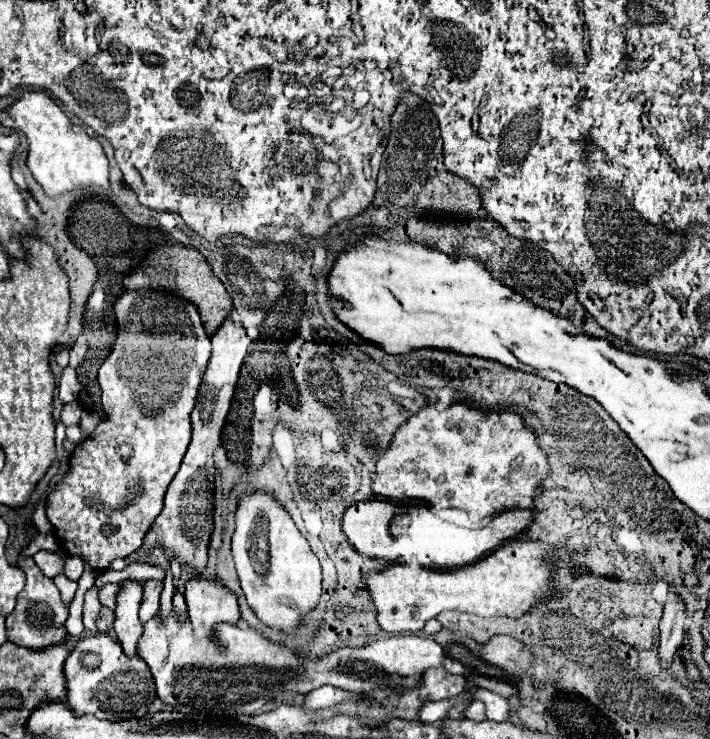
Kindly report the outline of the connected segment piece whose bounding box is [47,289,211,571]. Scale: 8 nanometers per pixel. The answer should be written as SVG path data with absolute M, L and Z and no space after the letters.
M135 289L125 291L113 303L113 311L117 317L117 339L97 375L107 417L75 447L71 455L71 473L51 495L47 507L47 519L55 527L63 551L85 559L95 571L105 571L111 561L135 553L143 545L147 529L161 513L167 485L179 471L179 461L191 441L189 415L195 407L195 395L211 355L211 341L199 311L183 297L167 291Z

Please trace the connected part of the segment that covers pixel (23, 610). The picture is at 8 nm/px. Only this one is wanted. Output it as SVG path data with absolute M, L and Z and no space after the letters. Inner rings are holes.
M19 559L19 567L25 571L27 583L23 591L17 595L17 605L13 613L7 615L7 641L27 649L45 649L49 645L57 645L67 637L63 623L67 619L69 607L63 605L59 589L49 577L41 573L41 569L35 565L33 559ZM49 613L53 615L49 617Z

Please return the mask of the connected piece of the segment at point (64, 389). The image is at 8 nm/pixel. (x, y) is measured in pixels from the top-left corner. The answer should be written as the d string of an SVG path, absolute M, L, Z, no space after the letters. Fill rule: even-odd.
M65 367L63 373L61 373L61 381L59 381L59 395L57 399L65 405L65 403L71 403L79 393L79 379L77 379L77 373L73 367Z

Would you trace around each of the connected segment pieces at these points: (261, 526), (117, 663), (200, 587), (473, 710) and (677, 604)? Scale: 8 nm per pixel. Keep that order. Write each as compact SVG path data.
M245 491L239 495L231 551L241 587L257 617L271 629L297 629L299 619L319 601L321 565L307 539L299 533L291 515L273 493Z
M107 633L83 637L65 661L69 707L81 715L95 715L97 719L121 721L139 719L149 713L155 701L155 681L147 663L137 655L127 657L117 639Z
M193 577L185 583L183 595L195 637L209 637L211 629L219 623L235 625L239 621L237 595L221 581Z
M475 701L473 705L467 707L465 717L471 719L471 721L483 721L485 719L485 705L481 701Z
M669 585L665 611L663 611L663 619L661 619L661 645L659 645L659 655L661 655L661 665L663 667L671 665L677 647L683 643L685 603L681 605L681 601L683 599L677 597L675 589Z

